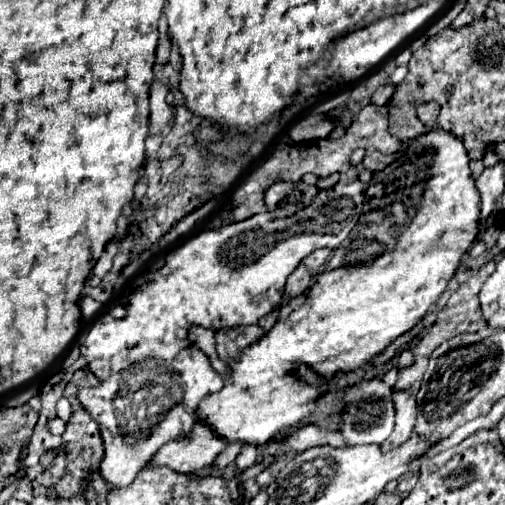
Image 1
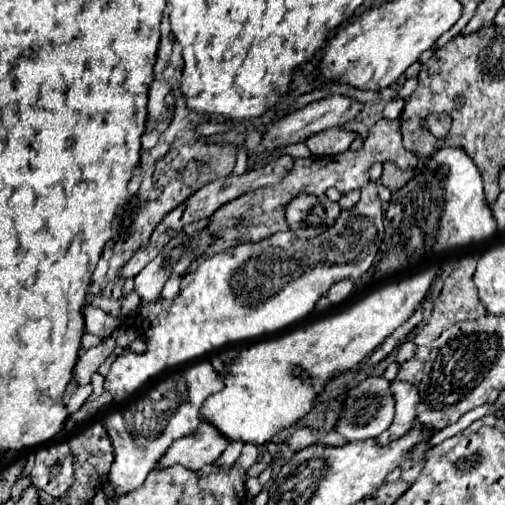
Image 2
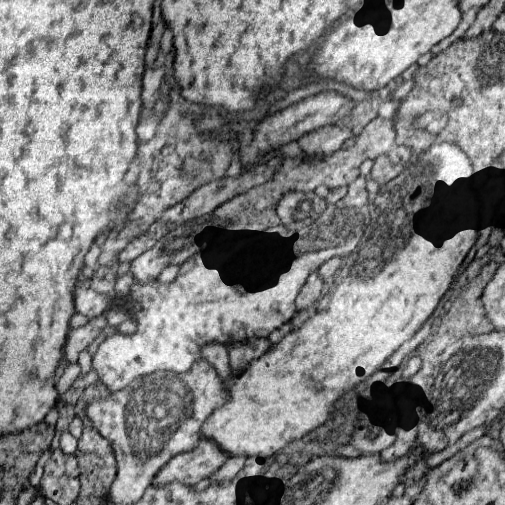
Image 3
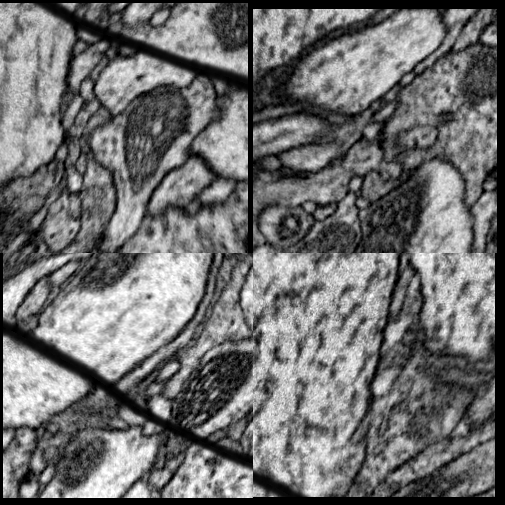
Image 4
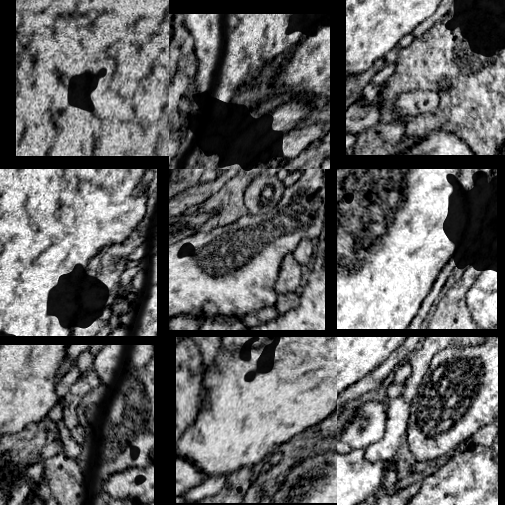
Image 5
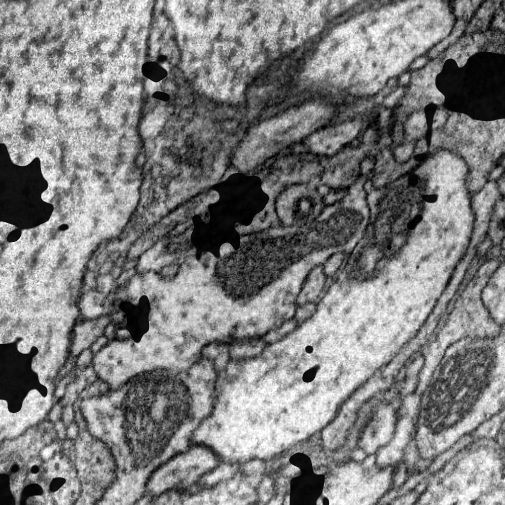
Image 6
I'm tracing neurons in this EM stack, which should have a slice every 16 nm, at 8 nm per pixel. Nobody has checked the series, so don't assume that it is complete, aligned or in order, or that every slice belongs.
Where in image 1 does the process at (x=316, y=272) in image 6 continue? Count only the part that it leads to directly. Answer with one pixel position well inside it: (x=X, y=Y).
(x=299, y=282)

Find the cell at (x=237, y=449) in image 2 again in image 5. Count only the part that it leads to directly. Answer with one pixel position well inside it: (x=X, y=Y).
(x=209, y=489)

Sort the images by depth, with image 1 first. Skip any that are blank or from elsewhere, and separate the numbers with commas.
1, 2, 3, 4, 5, 6

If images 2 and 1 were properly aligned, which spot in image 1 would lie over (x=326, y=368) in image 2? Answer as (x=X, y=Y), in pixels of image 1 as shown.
(x=331, y=370)

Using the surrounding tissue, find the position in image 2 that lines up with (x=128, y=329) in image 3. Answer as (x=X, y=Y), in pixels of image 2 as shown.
(x=138, y=349)

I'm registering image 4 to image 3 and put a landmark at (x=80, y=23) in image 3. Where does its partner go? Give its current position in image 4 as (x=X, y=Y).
(x=323, y=275)

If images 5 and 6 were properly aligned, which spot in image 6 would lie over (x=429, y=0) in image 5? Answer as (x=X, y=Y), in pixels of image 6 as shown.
(x=445, y=21)

